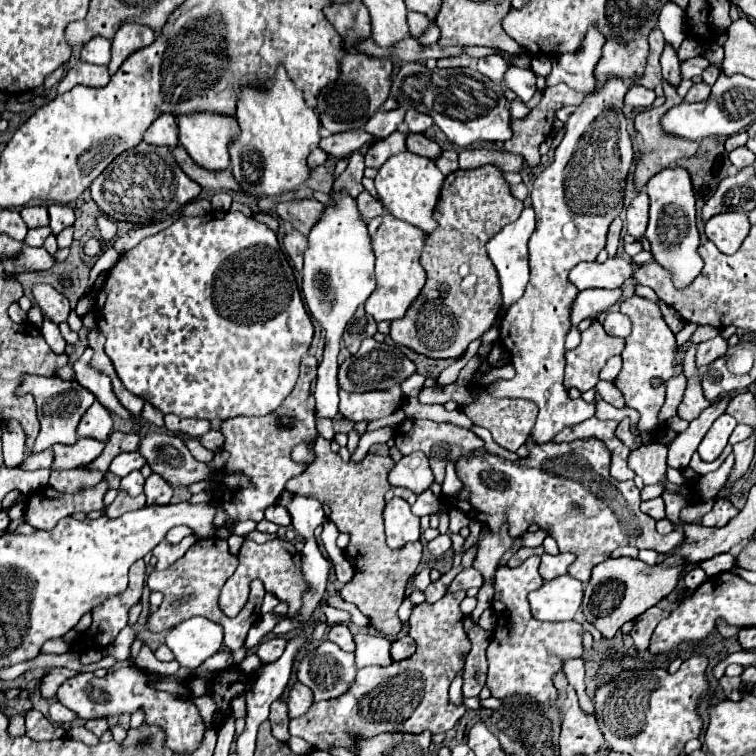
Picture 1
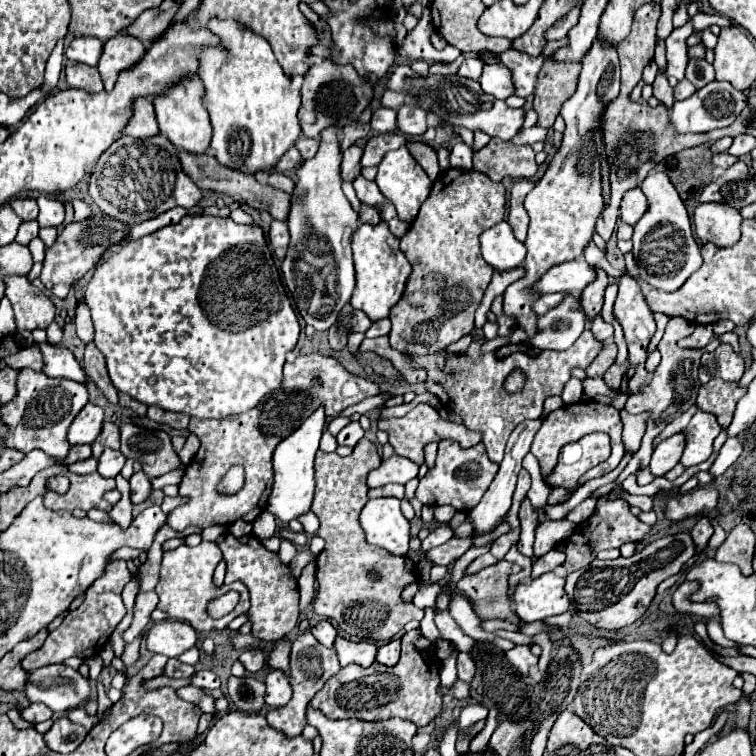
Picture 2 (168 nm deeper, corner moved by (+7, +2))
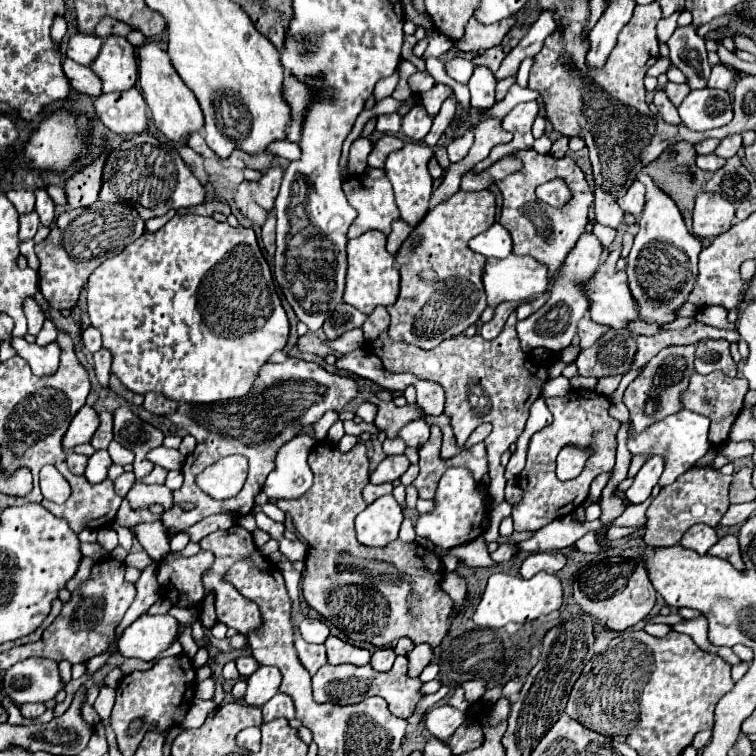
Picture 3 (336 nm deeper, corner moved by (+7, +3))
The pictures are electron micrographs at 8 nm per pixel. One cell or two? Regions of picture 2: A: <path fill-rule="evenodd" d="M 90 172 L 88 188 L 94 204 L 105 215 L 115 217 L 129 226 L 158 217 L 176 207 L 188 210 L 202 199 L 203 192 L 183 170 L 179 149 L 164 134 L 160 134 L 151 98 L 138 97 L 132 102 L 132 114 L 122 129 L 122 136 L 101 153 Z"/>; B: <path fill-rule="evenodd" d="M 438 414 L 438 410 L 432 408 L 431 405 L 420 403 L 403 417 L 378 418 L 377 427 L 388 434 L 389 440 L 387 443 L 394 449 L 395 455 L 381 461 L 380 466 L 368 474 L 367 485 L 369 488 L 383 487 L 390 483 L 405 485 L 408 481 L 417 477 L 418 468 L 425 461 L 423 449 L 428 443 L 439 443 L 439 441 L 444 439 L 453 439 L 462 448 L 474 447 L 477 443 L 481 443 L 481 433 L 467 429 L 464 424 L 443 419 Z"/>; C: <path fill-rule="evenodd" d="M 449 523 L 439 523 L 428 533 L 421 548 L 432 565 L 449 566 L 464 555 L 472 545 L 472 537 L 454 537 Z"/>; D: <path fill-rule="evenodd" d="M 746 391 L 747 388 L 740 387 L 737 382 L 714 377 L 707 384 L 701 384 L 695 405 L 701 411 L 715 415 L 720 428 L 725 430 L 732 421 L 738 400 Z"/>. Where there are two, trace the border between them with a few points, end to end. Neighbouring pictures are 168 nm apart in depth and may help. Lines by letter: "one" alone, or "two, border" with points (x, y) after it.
A: two, border (159, 134), (146, 138), (122, 135)
B: two, border (395, 454), (397, 453), (409, 458), (418, 466)
C: two, border (453, 537), (451, 536), (441, 544), (432, 546), (426, 551)
D: one

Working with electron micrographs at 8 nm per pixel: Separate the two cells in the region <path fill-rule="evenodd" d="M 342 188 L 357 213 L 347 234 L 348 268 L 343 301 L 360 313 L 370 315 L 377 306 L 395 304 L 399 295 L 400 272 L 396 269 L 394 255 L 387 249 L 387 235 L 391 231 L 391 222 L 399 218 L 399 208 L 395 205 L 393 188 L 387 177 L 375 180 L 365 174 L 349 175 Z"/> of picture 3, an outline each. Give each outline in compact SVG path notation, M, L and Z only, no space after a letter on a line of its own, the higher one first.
M365 174L349 175L342 188L357 213L347 234L349 239L361 236L367 230L390 234L391 222L399 218L399 208L395 205L393 188L387 177L375 180Z
M367 230L361 236L348 239L347 261L344 303L366 315L370 315L377 306L387 307L396 303L400 272L396 269L394 255L387 249L387 235L378 230Z

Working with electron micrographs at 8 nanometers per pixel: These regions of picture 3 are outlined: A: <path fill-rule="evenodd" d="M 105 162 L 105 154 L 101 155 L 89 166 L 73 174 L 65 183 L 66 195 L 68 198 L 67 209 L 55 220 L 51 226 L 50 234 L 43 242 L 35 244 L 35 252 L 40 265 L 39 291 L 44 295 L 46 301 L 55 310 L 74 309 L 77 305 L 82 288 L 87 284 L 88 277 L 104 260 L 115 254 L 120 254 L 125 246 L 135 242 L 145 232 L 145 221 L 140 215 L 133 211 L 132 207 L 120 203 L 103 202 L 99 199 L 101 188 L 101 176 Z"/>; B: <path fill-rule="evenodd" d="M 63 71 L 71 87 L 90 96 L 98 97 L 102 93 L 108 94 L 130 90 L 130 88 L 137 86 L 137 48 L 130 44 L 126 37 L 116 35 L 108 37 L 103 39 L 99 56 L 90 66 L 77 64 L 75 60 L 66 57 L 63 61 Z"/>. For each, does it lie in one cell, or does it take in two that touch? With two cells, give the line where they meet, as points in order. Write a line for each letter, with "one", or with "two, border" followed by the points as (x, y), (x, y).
A: two, border (99, 199), (85, 207), (67, 208)
B: two, border (90, 66), (99, 78), (103, 92)

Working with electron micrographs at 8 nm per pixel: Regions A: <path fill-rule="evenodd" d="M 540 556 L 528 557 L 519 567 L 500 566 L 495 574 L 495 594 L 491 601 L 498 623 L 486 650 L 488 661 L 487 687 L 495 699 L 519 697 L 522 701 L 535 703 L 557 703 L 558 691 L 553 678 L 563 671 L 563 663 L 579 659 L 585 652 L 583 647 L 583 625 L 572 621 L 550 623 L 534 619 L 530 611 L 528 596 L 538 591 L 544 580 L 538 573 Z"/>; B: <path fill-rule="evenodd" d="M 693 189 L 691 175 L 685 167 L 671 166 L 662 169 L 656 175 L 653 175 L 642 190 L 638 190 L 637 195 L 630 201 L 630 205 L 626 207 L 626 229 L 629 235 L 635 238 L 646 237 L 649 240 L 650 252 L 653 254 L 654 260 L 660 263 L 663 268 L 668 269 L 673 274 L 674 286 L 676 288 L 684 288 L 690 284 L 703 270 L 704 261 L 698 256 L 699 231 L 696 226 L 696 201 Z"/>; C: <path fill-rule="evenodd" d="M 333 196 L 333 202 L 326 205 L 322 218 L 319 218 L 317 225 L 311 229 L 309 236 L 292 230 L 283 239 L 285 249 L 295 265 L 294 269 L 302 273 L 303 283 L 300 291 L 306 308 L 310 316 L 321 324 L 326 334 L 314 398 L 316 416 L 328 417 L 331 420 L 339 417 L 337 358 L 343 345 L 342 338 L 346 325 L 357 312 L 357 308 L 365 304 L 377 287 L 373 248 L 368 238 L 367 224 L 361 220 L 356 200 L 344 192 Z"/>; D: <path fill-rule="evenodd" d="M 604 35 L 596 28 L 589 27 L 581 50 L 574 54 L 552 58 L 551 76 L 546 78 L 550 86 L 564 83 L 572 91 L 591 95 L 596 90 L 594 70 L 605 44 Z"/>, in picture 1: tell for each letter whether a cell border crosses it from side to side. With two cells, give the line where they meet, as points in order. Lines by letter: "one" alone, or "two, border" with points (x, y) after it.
A: one
B: two, border (643, 189), (649, 200), (644, 236)
C: two, border (307, 236), (303, 254), (301, 272)
D: one

